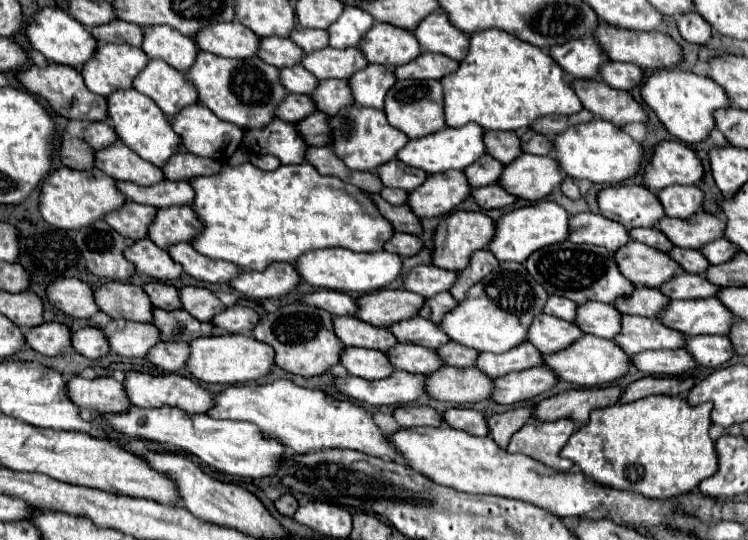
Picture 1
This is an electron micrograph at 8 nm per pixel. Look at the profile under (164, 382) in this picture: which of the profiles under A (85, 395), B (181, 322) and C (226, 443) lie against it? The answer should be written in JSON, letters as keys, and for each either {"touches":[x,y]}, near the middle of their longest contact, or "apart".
{"A":{"touches":[124,392]},"B":"apart","C":{"touches":[172,406]}}

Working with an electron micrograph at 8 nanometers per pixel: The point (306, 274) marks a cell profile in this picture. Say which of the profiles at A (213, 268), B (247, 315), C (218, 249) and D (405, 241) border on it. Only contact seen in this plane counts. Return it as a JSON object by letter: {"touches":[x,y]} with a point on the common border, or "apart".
{"A":"apart","B":"apart","C":{"touches":[334,247]},"D":{"touches":[393,252]}}

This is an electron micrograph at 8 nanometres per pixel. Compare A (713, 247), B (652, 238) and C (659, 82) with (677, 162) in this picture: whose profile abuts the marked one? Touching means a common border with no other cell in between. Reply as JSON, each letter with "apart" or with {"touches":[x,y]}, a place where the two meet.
{"A":"apart","B":"apart","C":{"touches":[681,142]}}

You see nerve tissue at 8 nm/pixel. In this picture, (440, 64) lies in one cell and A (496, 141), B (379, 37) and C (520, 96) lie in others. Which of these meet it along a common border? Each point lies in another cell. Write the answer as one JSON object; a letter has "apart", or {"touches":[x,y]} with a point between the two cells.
{"A":"apart","B":{"touches":[407,62]},"C":{"touches":[451,72]}}

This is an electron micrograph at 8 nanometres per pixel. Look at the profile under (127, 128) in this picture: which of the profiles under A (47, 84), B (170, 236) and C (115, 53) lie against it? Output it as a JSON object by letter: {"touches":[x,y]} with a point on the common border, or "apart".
{"A":{"touches":[106,108]},"B":"apart","C":{"touches":[118,89]}}

